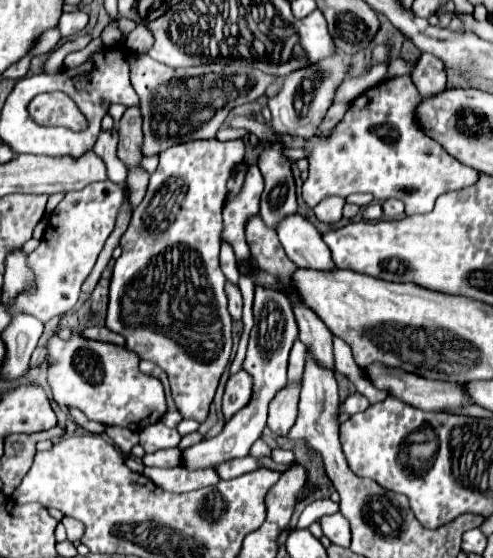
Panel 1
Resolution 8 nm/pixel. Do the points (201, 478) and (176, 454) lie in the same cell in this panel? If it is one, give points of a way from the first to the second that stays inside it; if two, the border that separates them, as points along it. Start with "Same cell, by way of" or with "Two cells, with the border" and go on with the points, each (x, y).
Two cells, with the border (146, 466), (163, 469), (184, 467)

